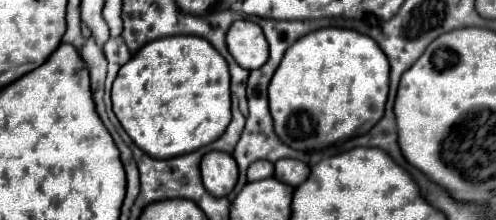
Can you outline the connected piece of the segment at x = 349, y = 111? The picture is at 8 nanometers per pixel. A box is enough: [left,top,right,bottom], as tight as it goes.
[269,27,389,151]

